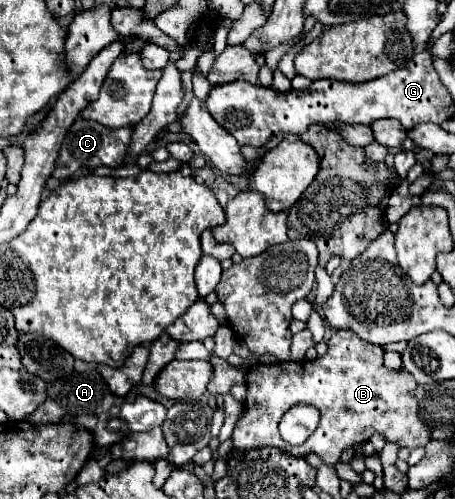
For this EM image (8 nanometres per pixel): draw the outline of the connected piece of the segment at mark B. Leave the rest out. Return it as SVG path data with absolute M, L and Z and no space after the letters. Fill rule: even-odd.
M335 330L327 344L327 354L315 360L257 363L248 369L245 412L233 430L233 448L249 450L275 446L291 456L307 456L315 452L325 464L335 466L345 448L367 442L375 432L385 436L387 442L395 442L399 448L415 450L419 446L427 446L431 440L431 428L419 414L415 378L403 368L385 368L383 348L357 338L351 330ZM299 402L309 402L319 408L321 422L307 442L291 446L281 440L277 424L281 416Z

